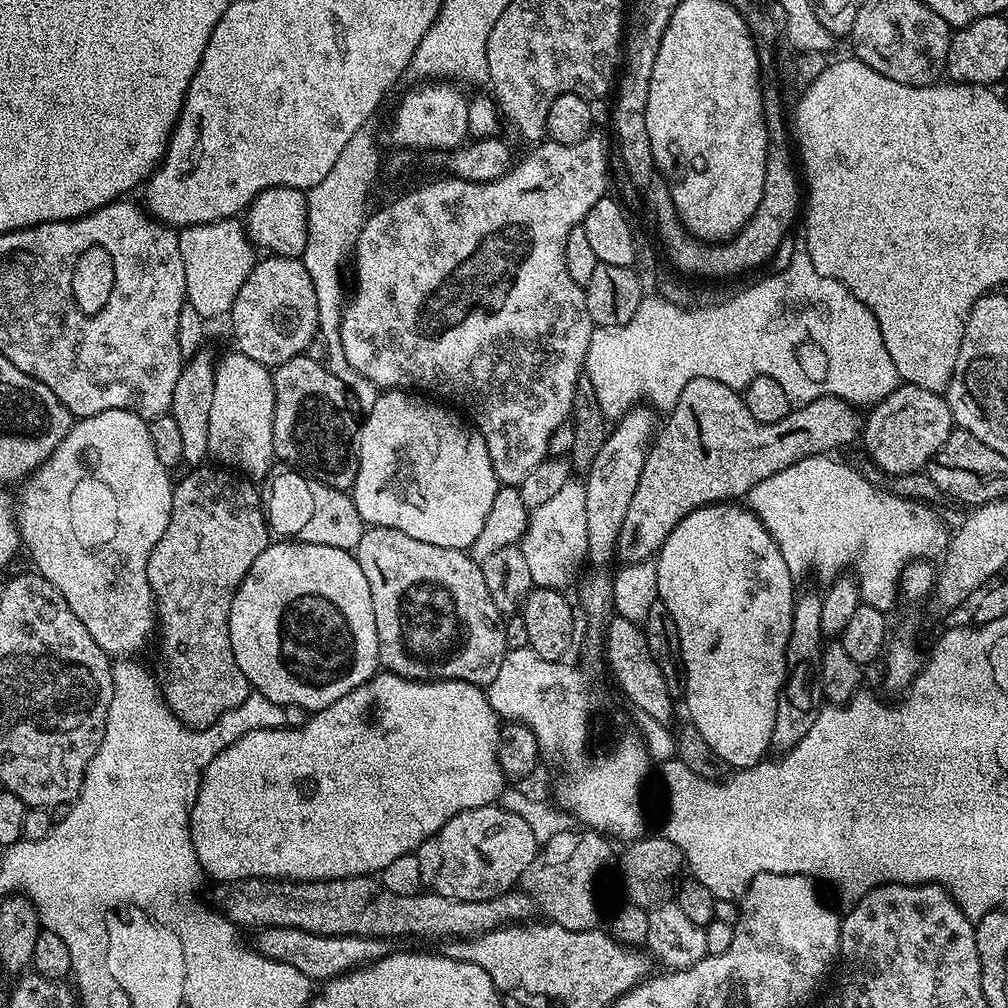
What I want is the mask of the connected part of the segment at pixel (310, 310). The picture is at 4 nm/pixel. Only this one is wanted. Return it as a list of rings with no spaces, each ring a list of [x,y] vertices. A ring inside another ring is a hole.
[[[273,254],[267,258],[269,260],[261,259],[257,262],[250,270],[246,282],[242,282],[238,298],[234,298],[232,303],[230,319],[232,336],[236,339],[235,351],[271,370],[290,358],[305,355],[310,342],[317,339],[319,324],[317,295],[302,260]]]

